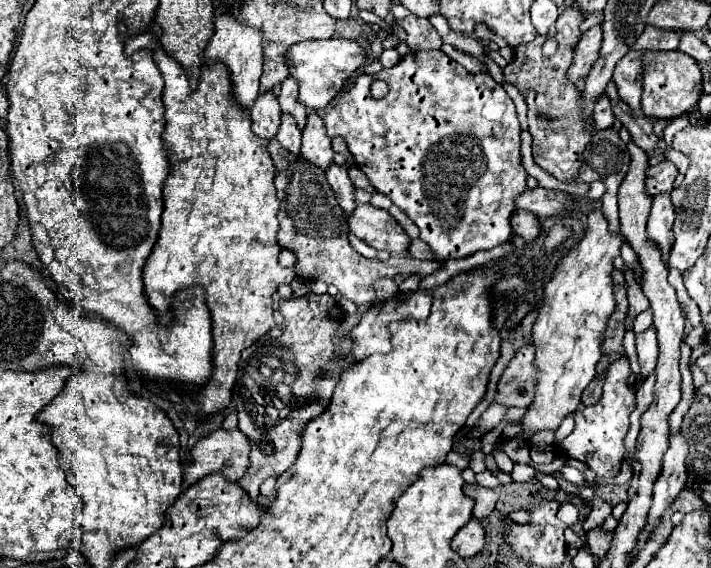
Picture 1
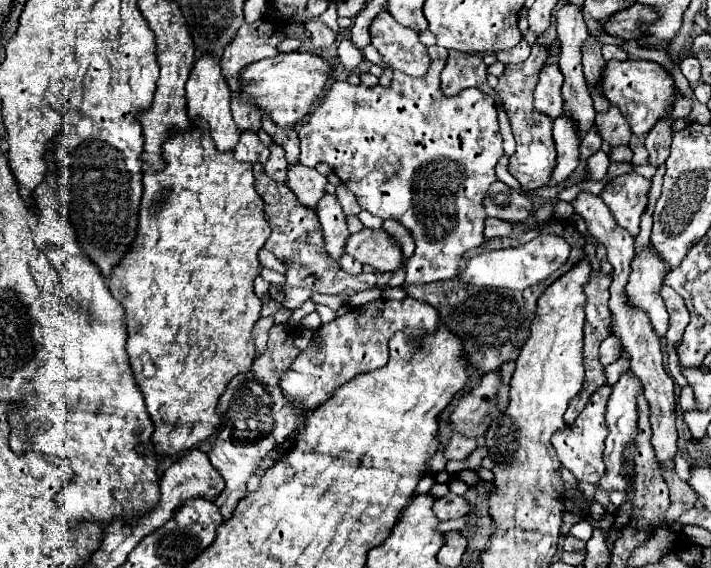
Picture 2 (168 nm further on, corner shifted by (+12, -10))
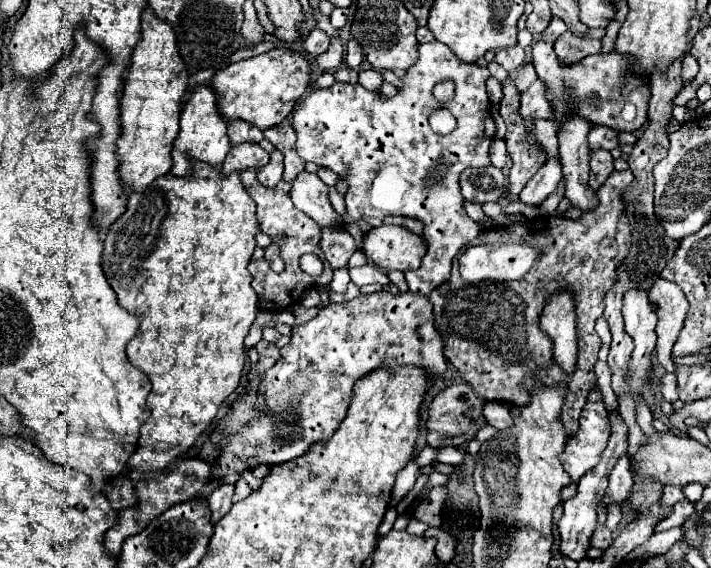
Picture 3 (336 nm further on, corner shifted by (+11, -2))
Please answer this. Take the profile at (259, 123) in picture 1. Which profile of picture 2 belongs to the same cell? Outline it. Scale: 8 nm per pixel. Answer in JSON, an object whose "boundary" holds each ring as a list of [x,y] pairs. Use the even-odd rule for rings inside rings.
{"boundary":[[[244,131],[234,149],[234,157],[238,161],[248,161],[248,163],[266,163],[268,155],[270,155],[268,145],[260,141],[256,131]]]}

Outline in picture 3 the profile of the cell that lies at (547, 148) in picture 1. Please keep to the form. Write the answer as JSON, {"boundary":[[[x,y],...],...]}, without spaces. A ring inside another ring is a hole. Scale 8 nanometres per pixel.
{"boundary":[[[503,81],[503,101],[499,107],[499,113],[507,125],[507,153],[513,159],[513,165],[509,169],[507,177],[507,189],[509,189],[509,201],[517,201],[521,189],[527,185],[527,181],[539,171],[539,167],[545,163],[545,151],[537,147],[535,143],[527,141],[527,131],[533,121],[525,123],[521,115],[517,115],[517,99],[519,91],[515,89],[513,81]]]}

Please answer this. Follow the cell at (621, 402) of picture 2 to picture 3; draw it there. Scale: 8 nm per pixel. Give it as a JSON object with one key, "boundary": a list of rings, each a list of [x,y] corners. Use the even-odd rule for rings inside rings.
{"boundary":[[[623,455],[617,465],[613,467],[613,471],[609,473],[609,487],[607,487],[607,495],[603,499],[605,509],[609,505],[619,505],[623,507],[631,495],[631,487],[633,487],[633,473],[629,469],[629,459],[627,455]]]}

